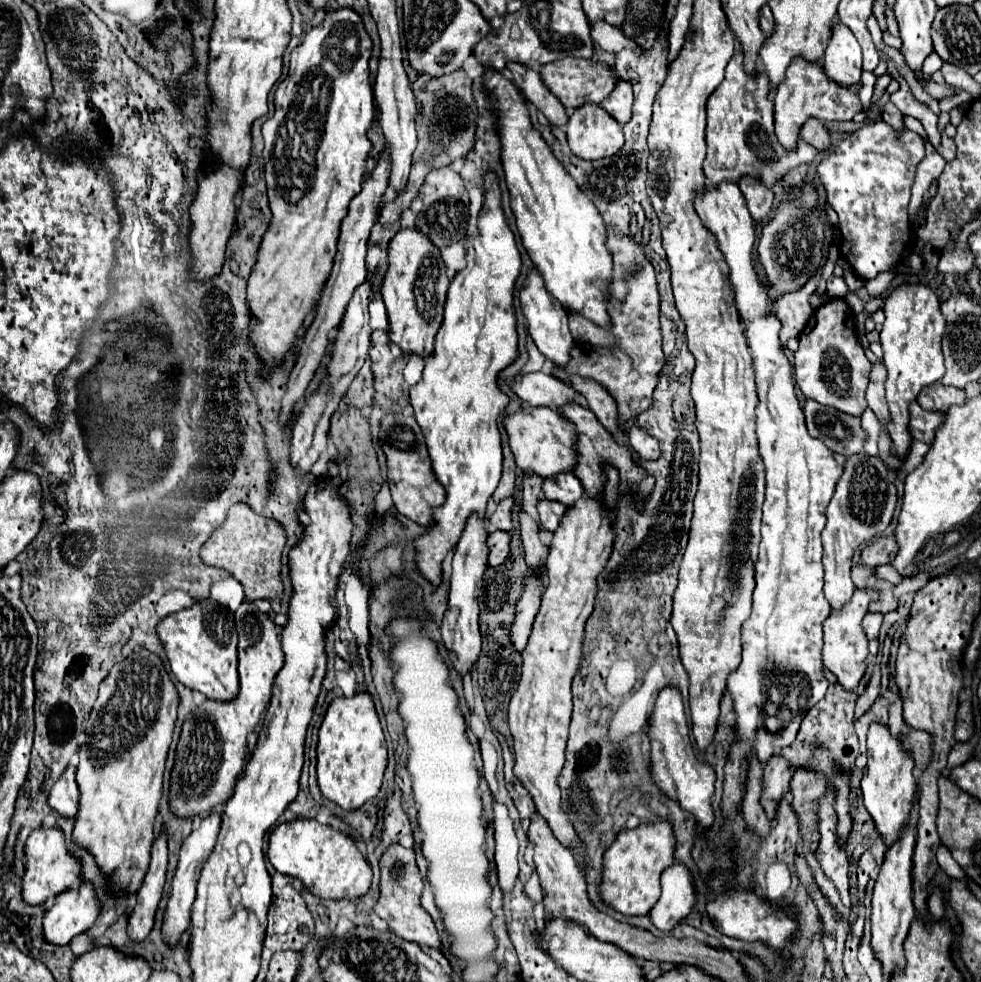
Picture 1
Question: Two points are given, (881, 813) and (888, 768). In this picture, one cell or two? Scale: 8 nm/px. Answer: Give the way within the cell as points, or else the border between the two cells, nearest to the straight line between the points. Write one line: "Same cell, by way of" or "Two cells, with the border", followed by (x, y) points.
Same cell, by way of (879, 792)

